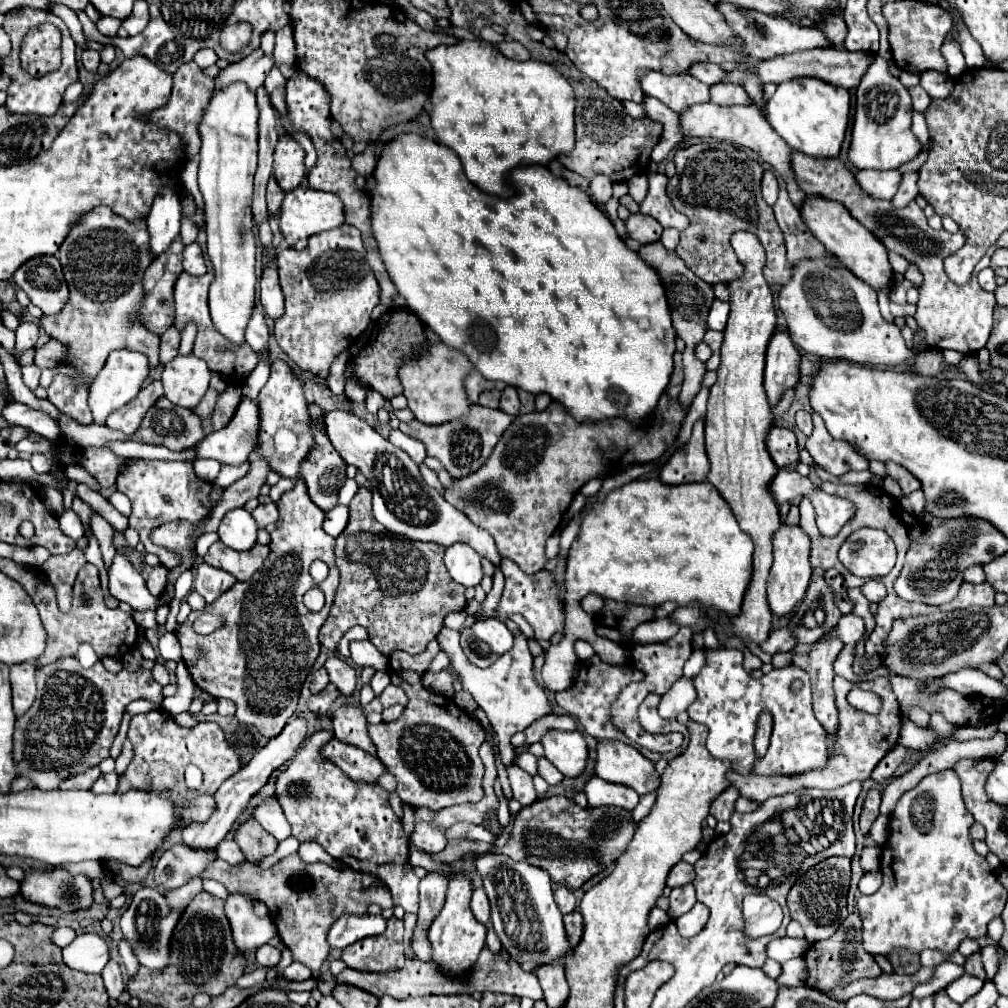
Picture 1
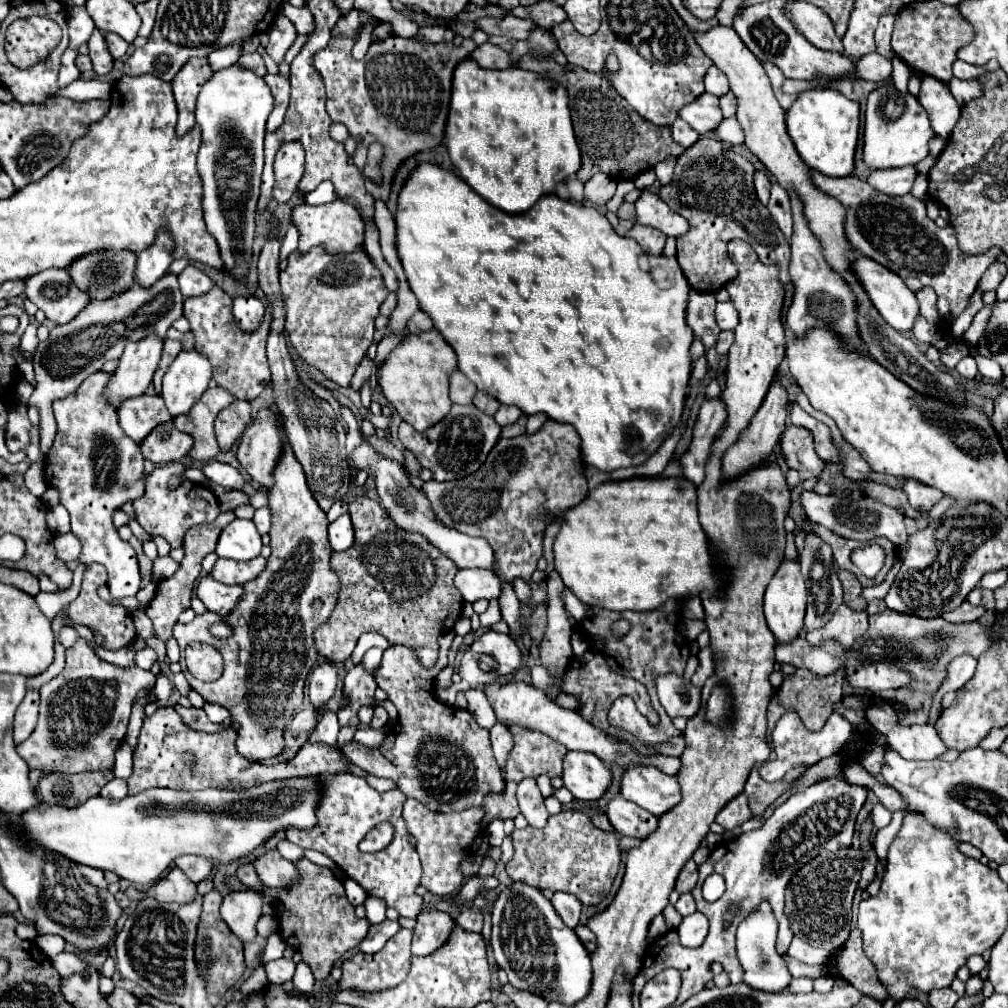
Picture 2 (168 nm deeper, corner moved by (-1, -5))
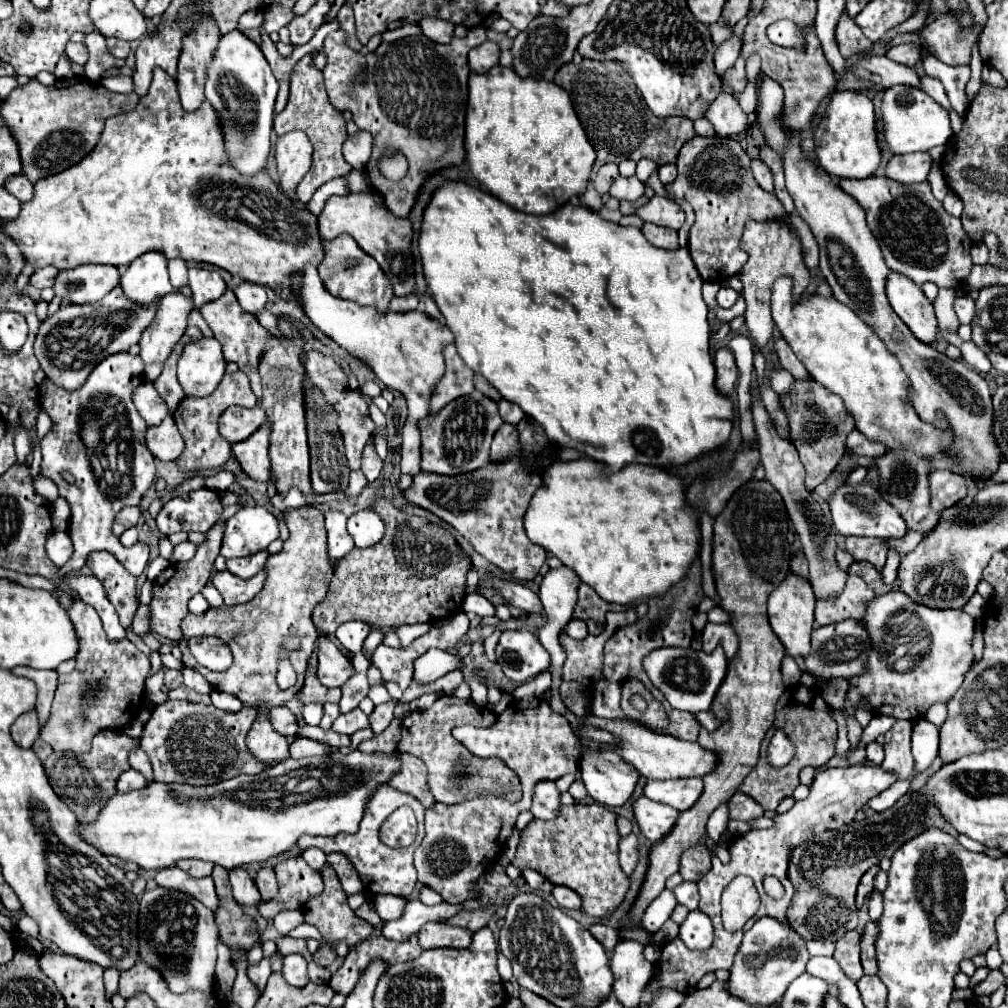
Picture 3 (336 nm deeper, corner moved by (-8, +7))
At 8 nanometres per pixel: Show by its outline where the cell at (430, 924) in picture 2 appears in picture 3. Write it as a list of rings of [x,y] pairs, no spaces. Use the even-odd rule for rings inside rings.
[[[430,921],[420,929],[418,939],[424,949],[434,949],[434,947],[462,949],[462,947],[470,945],[472,931],[466,931],[462,927],[454,927],[446,921]]]

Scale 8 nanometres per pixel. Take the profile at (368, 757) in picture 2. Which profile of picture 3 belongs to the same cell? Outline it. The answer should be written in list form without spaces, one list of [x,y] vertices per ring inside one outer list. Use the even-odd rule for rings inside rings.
[[[398,753],[398,755],[400,755],[400,771],[390,779],[390,787],[414,795],[424,807],[432,807],[436,799],[430,795],[426,787],[426,765],[414,755],[408,753]]]

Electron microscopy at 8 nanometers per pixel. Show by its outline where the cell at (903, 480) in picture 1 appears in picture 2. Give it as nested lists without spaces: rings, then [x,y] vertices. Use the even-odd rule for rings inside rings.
[[[907,479],[903,489],[905,489],[907,497],[909,497],[911,507],[917,509],[917,511],[931,511],[931,507],[943,497],[943,493],[939,489],[927,487],[925,483],[915,481],[915,479]]]

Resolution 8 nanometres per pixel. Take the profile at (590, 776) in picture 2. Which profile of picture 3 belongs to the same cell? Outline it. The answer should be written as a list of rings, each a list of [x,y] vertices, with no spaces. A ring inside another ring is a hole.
[[[586,751],[580,759],[580,777],[590,797],[606,805],[622,805],[634,791],[638,771],[610,751]]]

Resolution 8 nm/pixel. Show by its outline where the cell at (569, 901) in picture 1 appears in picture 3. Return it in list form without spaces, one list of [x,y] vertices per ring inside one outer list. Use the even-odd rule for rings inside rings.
[[[554,885],[552,887],[552,895],[558,901],[560,907],[564,909],[580,909],[582,907],[582,899],[576,891],[572,891],[570,887],[562,887],[562,885]]]

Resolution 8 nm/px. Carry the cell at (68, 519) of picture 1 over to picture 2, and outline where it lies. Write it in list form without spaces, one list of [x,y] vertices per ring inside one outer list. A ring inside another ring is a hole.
[[[65,533],[65,535],[57,535],[53,539],[53,547],[55,547],[55,555],[59,557],[59,561],[63,563],[69,563],[69,561],[75,561],[81,553],[81,543],[79,539],[75,539],[75,535],[71,533]]]

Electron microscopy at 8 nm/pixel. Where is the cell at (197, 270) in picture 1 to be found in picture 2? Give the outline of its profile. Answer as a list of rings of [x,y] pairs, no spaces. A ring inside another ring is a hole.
[[[193,265],[185,267],[183,273],[181,273],[177,279],[179,279],[179,289],[181,289],[181,293],[183,293],[183,299],[205,295],[205,293],[211,291],[211,287],[213,287],[213,281],[211,281],[203,271],[199,271],[199,269],[193,267]]]

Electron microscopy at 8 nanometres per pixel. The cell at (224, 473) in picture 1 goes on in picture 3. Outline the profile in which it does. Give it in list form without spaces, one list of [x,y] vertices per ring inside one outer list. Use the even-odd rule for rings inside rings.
[[[220,469],[216,475],[208,477],[208,481],[206,481],[206,487],[210,487],[210,489],[214,489],[214,491],[222,493],[222,491],[226,491],[226,489],[228,489],[232,483],[234,483],[234,475],[232,475],[232,471]]]

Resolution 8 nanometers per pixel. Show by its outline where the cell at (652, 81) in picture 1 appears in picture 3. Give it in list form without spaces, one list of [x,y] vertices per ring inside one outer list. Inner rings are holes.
[[[720,93],[706,109],[704,117],[714,125],[718,135],[746,133],[748,121],[746,113],[740,109],[738,101],[730,93]]]

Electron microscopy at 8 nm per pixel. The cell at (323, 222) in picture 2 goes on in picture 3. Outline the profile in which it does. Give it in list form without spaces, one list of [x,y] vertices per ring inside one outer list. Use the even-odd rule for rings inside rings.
[[[360,193],[360,195],[332,195],[322,213],[318,215],[318,233],[320,239],[334,239],[342,233],[348,233],[354,237],[354,241],[368,253],[372,255],[382,271],[388,275],[394,295],[404,297],[414,293],[414,257],[410,251],[410,239],[412,239],[412,225],[406,219],[394,217],[388,213],[384,207],[380,207],[374,199],[372,193]]]

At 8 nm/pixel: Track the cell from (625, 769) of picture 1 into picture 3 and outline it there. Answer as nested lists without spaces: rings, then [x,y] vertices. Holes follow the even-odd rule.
[[[686,777],[686,779],[648,779],[644,785],[644,795],[652,801],[676,807],[678,811],[686,811],[696,803],[702,793],[702,779],[700,777]]]

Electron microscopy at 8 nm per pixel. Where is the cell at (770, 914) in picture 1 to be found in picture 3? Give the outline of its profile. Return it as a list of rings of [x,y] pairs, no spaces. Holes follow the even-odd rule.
[[[760,917],[754,923],[754,927],[744,933],[742,945],[734,959],[734,967],[730,969],[730,981],[728,981],[730,991],[732,995],[738,995],[750,1003],[758,1003],[758,1005],[776,1003],[784,995],[788,985],[806,971],[808,957],[810,955],[798,933],[782,927],[776,919]],[[780,947],[782,953],[776,953],[776,949]]]

